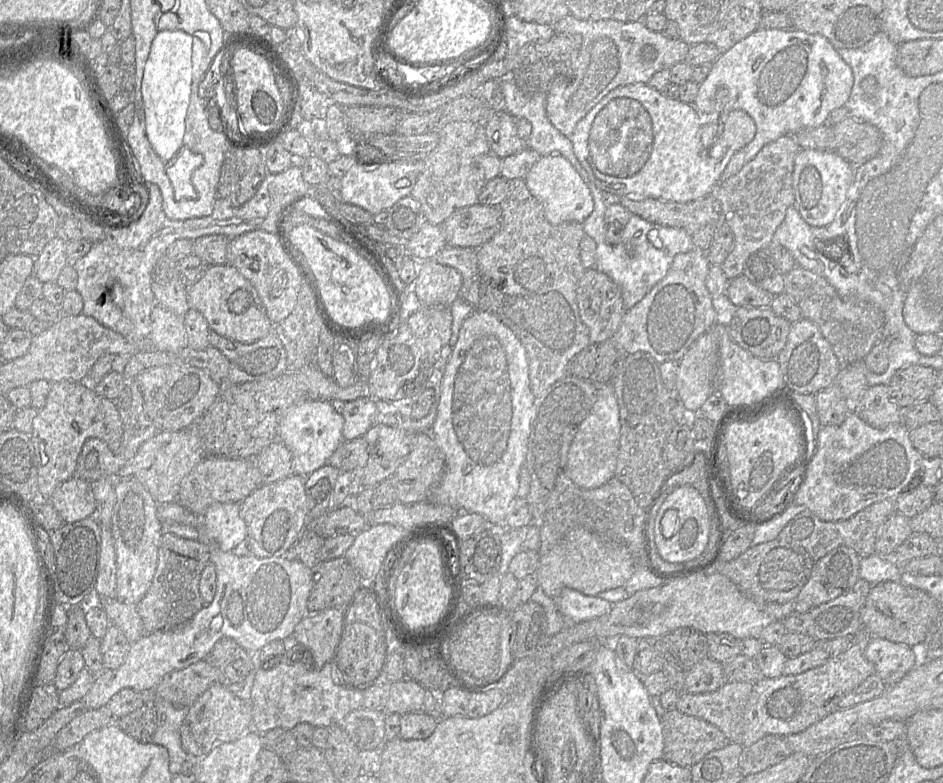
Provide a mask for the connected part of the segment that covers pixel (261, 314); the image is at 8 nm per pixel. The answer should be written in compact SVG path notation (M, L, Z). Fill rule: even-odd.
M230 264L208 266L200 279L187 288L191 308L199 311L206 319L210 330L229 340L250 344L265 337L274 325L268 318L264 306L252 284Z

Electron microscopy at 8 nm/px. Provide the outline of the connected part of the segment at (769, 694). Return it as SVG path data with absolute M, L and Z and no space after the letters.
M863 626L854 635L853 644L821 666L797 675L762 677L753 684L745 708L741 745L748 747L767 735L787 736L799 733L838 709L838 703L868 676L875 674L873 663L864 656L864 649L873 635Z

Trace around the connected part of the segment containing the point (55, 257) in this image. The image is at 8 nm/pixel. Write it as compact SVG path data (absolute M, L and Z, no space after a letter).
M55 236L42 252L34 257L32 275L43 284L56 282L61 270L67 265L67 243L64 236Z

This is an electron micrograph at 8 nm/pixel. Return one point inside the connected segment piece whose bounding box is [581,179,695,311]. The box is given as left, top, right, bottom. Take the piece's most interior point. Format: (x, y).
(655, 246)

